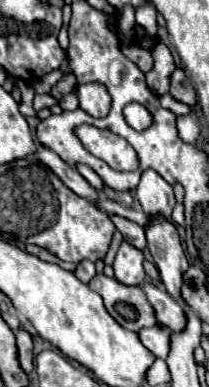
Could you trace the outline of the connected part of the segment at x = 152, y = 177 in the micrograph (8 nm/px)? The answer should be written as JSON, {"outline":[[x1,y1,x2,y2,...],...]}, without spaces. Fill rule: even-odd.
{"outline":[[155,169,143,171,135,197,147,215,161,213,163,217,171,219,171,211,175,207,173,187]]}

